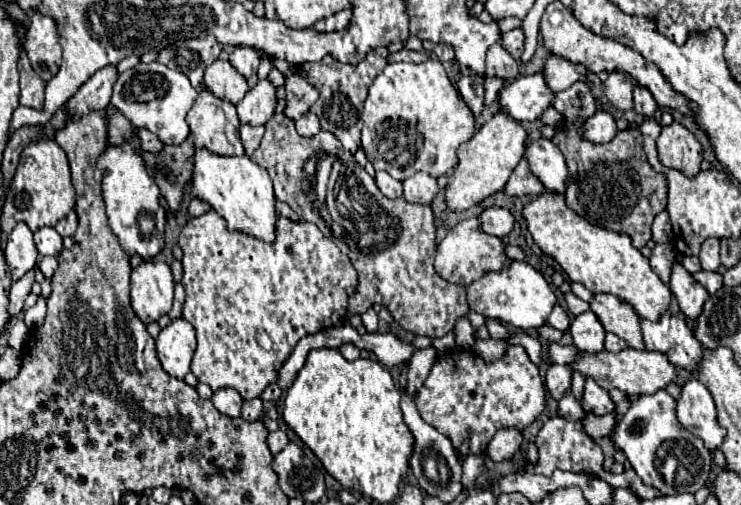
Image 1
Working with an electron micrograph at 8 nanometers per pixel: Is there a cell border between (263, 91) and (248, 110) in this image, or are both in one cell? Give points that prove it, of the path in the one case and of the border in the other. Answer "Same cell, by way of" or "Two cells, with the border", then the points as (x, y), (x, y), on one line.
Same cell, by way of (248, 107)

